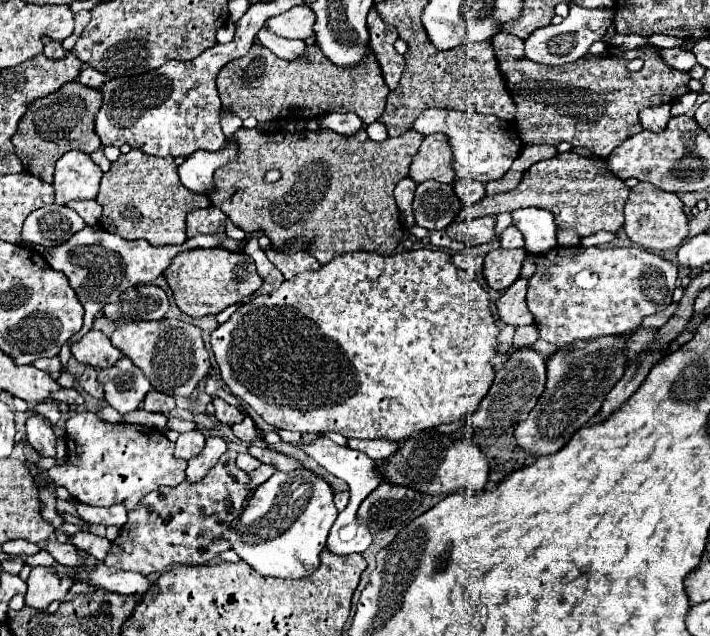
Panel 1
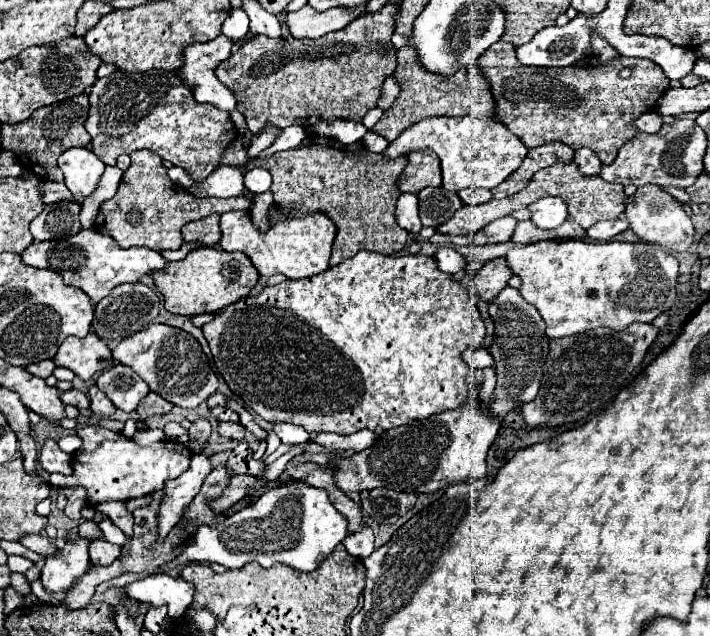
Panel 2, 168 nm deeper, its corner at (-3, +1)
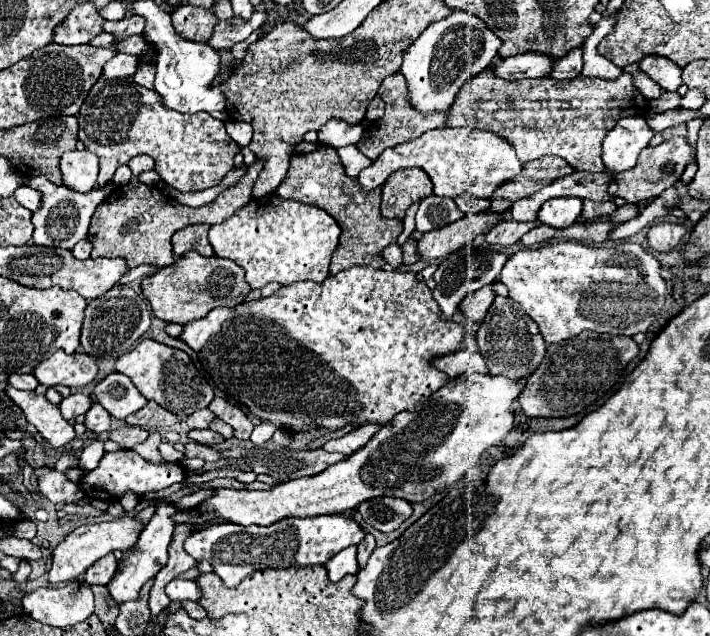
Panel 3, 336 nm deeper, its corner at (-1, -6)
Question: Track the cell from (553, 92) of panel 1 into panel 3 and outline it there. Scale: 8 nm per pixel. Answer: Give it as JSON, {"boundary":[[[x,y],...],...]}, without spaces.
{"boundary":[[[488,68],[462,86],[450,108],[446,126],[494,132],[516,148],[520,162],[556,154],[574,170],[602,172],[604,164],[600,162],[600,152],[606,132],[614,128],[616,120],[630,114],[642,116],[646,110],[648,100],[634,88],[628,72],[622,72],[616,80],[584,76],[566,82],[556,82],[552,78],[508,82],[494,76]]]}

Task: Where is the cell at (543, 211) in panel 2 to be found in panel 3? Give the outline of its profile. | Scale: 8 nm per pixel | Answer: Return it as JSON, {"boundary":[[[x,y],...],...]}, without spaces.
{"boundary":[[[564,196],[546,200],[538,212],[538,220],[540,224],[552,228],[568,228],[580,218],[580,214],[582,214],[582,200],[574,196]]]}

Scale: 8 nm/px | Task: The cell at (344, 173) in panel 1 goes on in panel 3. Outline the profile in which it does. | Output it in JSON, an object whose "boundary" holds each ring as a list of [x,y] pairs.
{"boundary":[[[322,146],[306,156],[292,156],[288,174],[276,192],[282,198],[294,198],[310,206],[322,208],[340,224],[342,236],[330,264],[330,274],[338,274],[350,266],[384,268],[386,262],[382,260],[382,248],[396,242],[402,232],[402,222],[386,220],[384,216],[380,216],[380,190],[382,188],[360,192],[358,180],[350,180],[346,176],[336,148]]]}

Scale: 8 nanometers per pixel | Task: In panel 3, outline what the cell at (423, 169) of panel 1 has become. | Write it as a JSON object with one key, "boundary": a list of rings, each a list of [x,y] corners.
{"boundary":[[[406,168],[394,172],[382,186],[382,216],[384,218],[404,218],[406,208],[422,198],[432,196],[430,178],[418,168]]]}

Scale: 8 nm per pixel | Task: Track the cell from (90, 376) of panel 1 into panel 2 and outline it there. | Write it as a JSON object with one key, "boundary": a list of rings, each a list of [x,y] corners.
{"boundary":[[[90,385],[88,389],[88,397],[90,397],[90,409],[94,413],[100,413],[100,415],[112,415],[116,411],[116,407],[112,405],[112,401],[96,387],[96,385]]]}

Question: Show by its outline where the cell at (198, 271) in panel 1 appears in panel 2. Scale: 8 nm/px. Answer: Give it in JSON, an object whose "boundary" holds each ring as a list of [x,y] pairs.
{"boundary":[[[200,247],[190,251],[184,259],[168,263],[164,269],[152,273],[156,289],[164,295],[164,307],[178,315],[216,313],[224,307],[250,295],[250,289],[258,283],[258,271],[250,257],[244,253],[228,253],[224,249]]]}

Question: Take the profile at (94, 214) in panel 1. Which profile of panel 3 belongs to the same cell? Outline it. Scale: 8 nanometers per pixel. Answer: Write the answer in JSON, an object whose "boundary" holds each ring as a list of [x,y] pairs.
{"boundary":[[[20,186],[16,188],[16,192],[12,194],[24,208],[28,208],[30,212],[36,212],[38,210],[38,204],[40,204],[40,196],[38,196],[38,190],[30,188],[30,186]]]}

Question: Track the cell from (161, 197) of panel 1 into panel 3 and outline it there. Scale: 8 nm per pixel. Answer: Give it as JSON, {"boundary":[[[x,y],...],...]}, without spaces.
{"boundary":[[[146,154],[134,156],[128,162],[128,166],[132,170],[132,180],[126,186],[118,186],[118,190],[114,194],[110,194],[104,200],[104,204],[98,206],[98,212],[94,214],[94,220],[90,224],[88,238],[94,246],[92,258],[124,258],[128,268],[136,268],[140,264],[150,264],[150,266],[162,268],[162,266],[174,264],[170,236],[176,230],[180,230],[186,224],[224,222],[232,216],[234,210],[248,204],[248,200],[252,198],[252,186],[256,182],[260,170],[264,168],[264,160],[258,158],[254,164],[250,164],[246,168],[246,174],[240,178],[240,184],[234,184],[234,186],[222,190],[216,196],[216,200],[212,200],[210,204],[200,206],[200,208],[182,206],[174,198],[160,192],[156,186],[146,186],[146,184],[138,182],[138,174],[154,168],[154,160],[150,156],[146,156]]]}

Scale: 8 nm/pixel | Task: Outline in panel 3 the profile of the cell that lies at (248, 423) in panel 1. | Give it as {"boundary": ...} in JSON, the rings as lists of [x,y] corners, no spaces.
{"boundary":[[[190,430],[186,436],[188,436],[192,442],[206,444],[206,446],[218,446],[218,444],[224,442],[224,438],[218,436],[216,432],[212,432],[212,430]]]}

